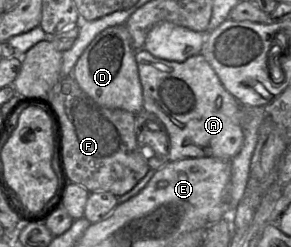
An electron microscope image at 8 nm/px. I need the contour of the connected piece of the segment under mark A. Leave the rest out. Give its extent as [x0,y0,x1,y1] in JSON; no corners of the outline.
[135,49,244,161]

